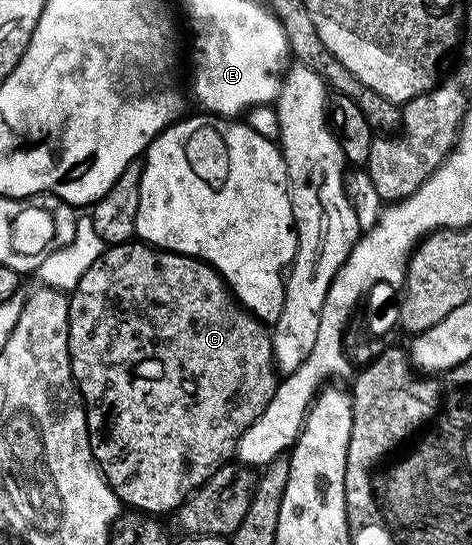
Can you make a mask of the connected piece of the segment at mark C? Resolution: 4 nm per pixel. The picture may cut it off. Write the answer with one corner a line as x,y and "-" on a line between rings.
130,240
105,248
98,259
88,266
69,294
69,359
77,391
85,402
87,416
87,444
93,449
105,479
126,507
146,510
149,514
172,515
218,469
224,467
237,452
237,442
263,416
271,396
275,396
279,375
273,364
273,336
270,327
246,310
218,270
201,258
176,254
173,250
159,250
147,242

